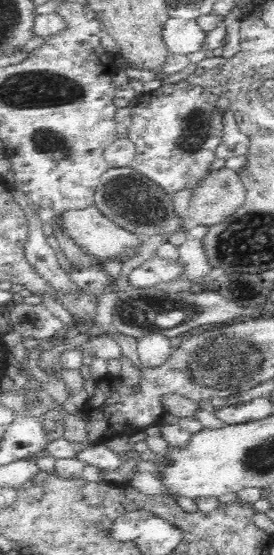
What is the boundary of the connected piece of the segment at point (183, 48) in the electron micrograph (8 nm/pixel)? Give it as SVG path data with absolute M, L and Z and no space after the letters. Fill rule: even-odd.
M169 17L163 28L163 39L173 54L193 54L201 51L207 32L196 21Z

